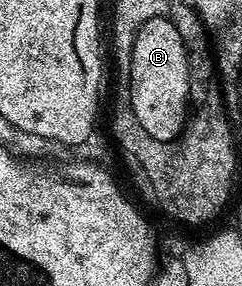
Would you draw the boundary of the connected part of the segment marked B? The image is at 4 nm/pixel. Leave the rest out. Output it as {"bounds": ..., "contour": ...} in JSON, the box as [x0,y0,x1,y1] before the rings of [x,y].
{"bounds":[132,16,190,141],"contour":[[[169,16],[148,19],[132,47],[132,111],[152,139],[176,141],[186,127],[189,104],[190,59],[180,31]]]}

